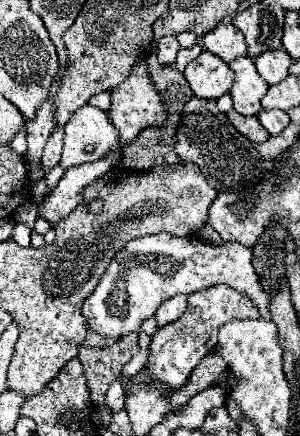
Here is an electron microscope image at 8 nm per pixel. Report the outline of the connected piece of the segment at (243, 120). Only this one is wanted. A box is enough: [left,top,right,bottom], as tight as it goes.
[227,110,269,142]

